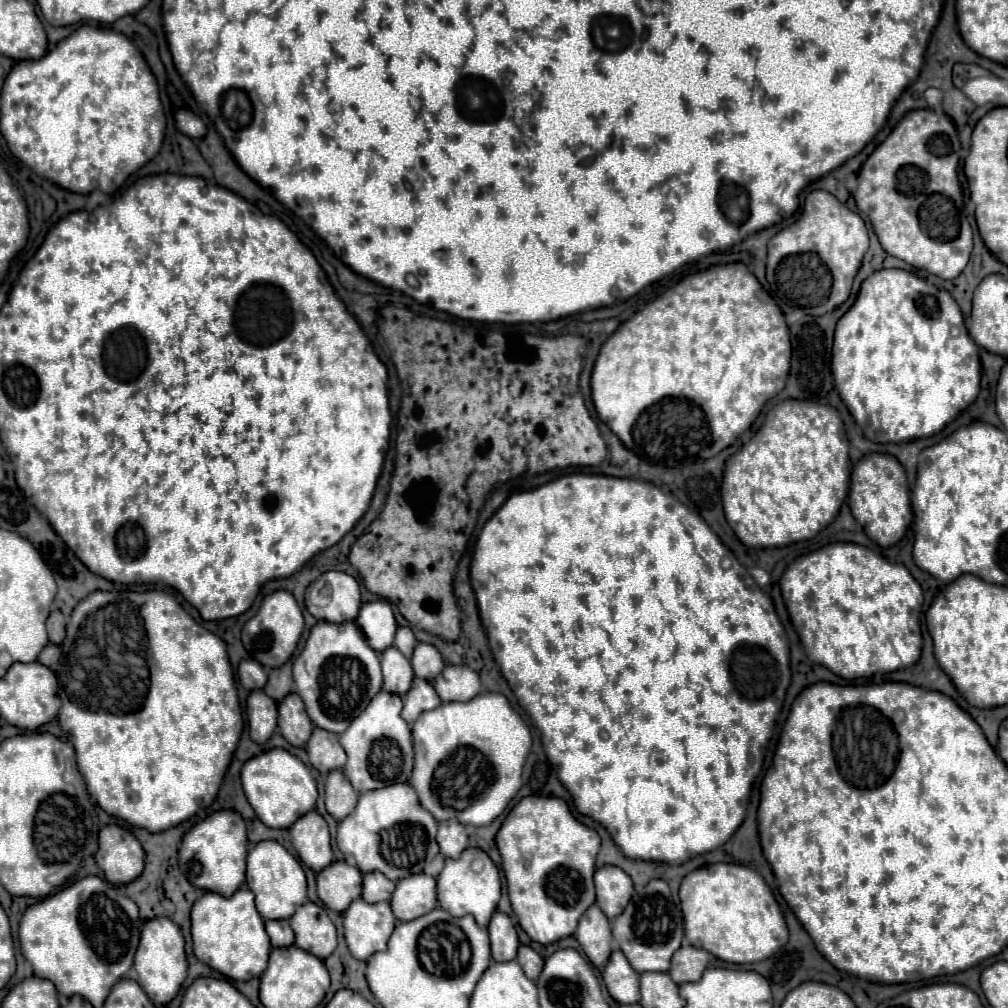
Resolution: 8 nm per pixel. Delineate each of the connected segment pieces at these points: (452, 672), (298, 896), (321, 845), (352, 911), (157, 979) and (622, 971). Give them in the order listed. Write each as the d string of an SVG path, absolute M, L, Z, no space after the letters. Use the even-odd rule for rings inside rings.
M446 665L444 671L436 677L434 689L440 699L446 701L468 701L478 695L480 679L474 669L468 665Z
M260 841L248 851L248 869L246 869L246 885L256 895L256 909L264 919L288 919L294 915L298 905L306 903L306 875L302 871L300 861L278 841Z
M310 811L290 827L290 837L300 859L314 871L334 861L328 823L318 811Z
M362 897L354 899L344 915L344 939L356 959L368 959L376 951L388 947L390 933L396 925L390 903L366 903Z
M154 917L144 923L140 933L140 945L134 957L134 969L138 973L138 983L142 985L144 993L154 1001L154 1005L166 1005L172 1001L184 979L186 979L186 953L184 953L184 937L176 923L172 923L168 917Z
M614 949L610 961L602 971L602 979L610 997L618 1003L638 1003L640 999L640 975L634 973L620 949Z

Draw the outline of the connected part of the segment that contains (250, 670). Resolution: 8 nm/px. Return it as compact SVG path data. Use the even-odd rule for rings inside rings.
M242 659L240 665L238 665L238 677L240 677L240 683L248 689L248 691L254 691L254 689L262 689L266 685L266 671L264 667L254 661L254 659Z

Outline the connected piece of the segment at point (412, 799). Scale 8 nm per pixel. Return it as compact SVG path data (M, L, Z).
M394 783L360 795L350 817L338 823L336 843L346 861L356 863L362 873L380 871L392 881L422 873L426 865L440 853L436 843L438 821L418 805L418 795L410 783Z

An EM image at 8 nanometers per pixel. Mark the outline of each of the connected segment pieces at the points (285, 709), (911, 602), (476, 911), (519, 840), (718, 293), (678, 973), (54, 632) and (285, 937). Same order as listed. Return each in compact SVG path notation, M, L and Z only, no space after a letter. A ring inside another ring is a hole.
M296 693L286 695L284 701L278 703L278 713L278 727L284 739L294 747L304 747L314 727L310 723L310 717L306 715L302 699Z
M830 543L797 558L782 575L782 597L806 655L844 679L908 667L922 649L922 589L910 571L856 543Z
M464 849L462 855L458 859L444 859L444 869L442 873L438 875L438 885L436 885L436 891L438 891L438 903L442 909L446 909L452 917L462 917L462 915L472 915L480 927L486 927L492 913L496 911L496 905L500 901L500 889L502 889L502 883L500 883L500 873L498 873L498 867L492 863L492 859L480 851L480 849ZM474 859L482 859L484 861L484 867L482 871L472 871L470 869L470 863Z
M528 795L520 799L506 815L500 831L496 833L496 847L502 859L502 871L508 883L508 897L520 927L538 943L548 945L576 931L580 915L594 903L594 869L600 849L600 835L580 823L562 797Z
M726 263L726 265L712 265L706 271L692 273L684 277L678 285L662 293L658 299L648 303L642 311L638 311L634 317L630 317L626 323L622 323L602 345L596 365L592 371L592 399L594 407L600 415L600 419L618 435L618 439L636 453L642 461L658 465L658 467L682 467L696 459L708 459L718 455L724 447L728 447L742 431L746 431L754 419L758 417L760 409L768 399L778 395L784 389L788 371L790 371L790 331L784 321L784 313L774 303L774 299L764 291L764 287L758 283L752 271L744 263Z
M682 945L674 957L672 957L672 967L670 967L670 977L674 983L686 983L686 981L698 981L708 967L710 953L704 949L698 949L694 945Z
M54 609L46 621L46 629L48 629L48 637L50 637L50 643L56 643L60 645L62 639L64 639L64 627L66 627L66 617L62 615L62 611Z
M266 921L266 933L272 941L272 947L294 945L294 933L292 933L288 921Z

